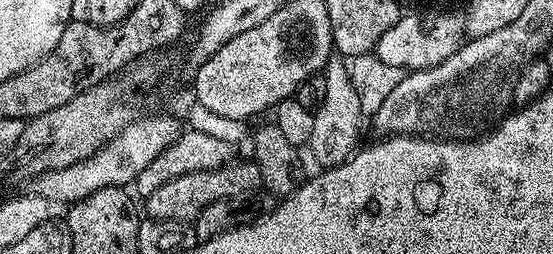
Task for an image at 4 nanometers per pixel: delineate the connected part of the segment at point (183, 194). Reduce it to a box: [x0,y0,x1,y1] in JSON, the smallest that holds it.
[145,160,263,222]

